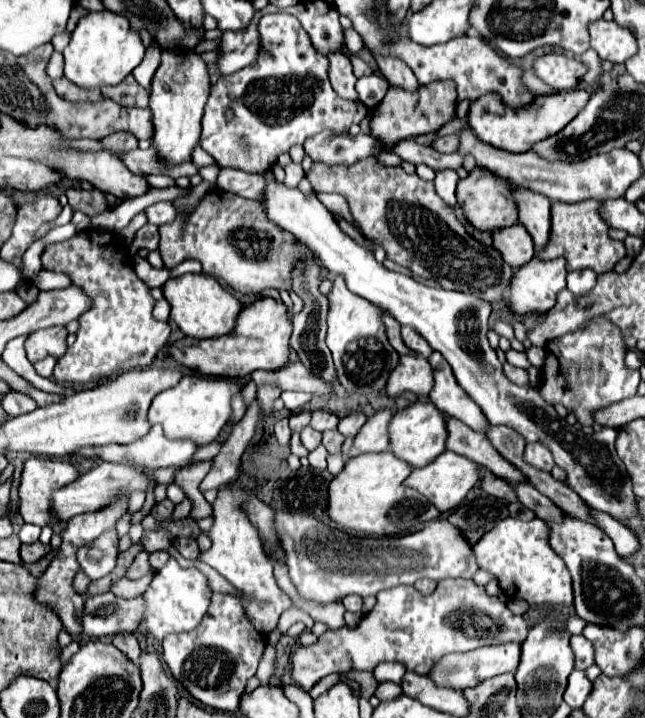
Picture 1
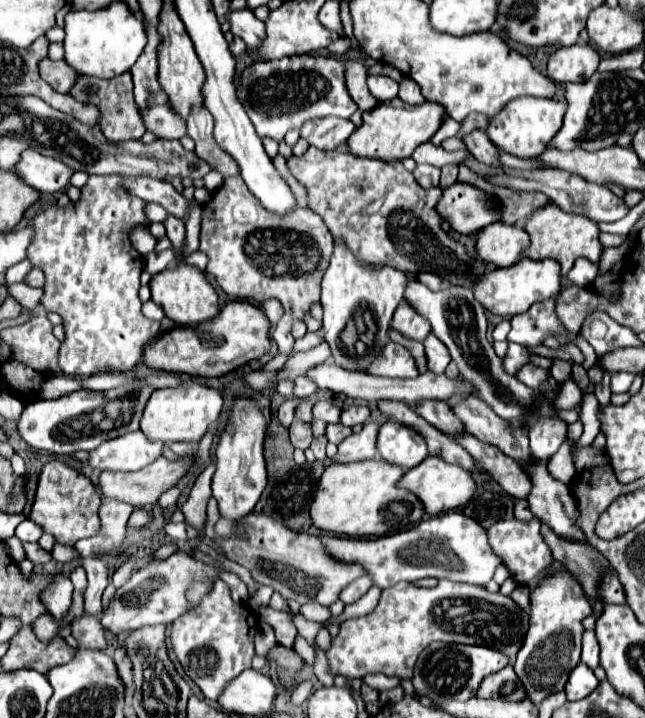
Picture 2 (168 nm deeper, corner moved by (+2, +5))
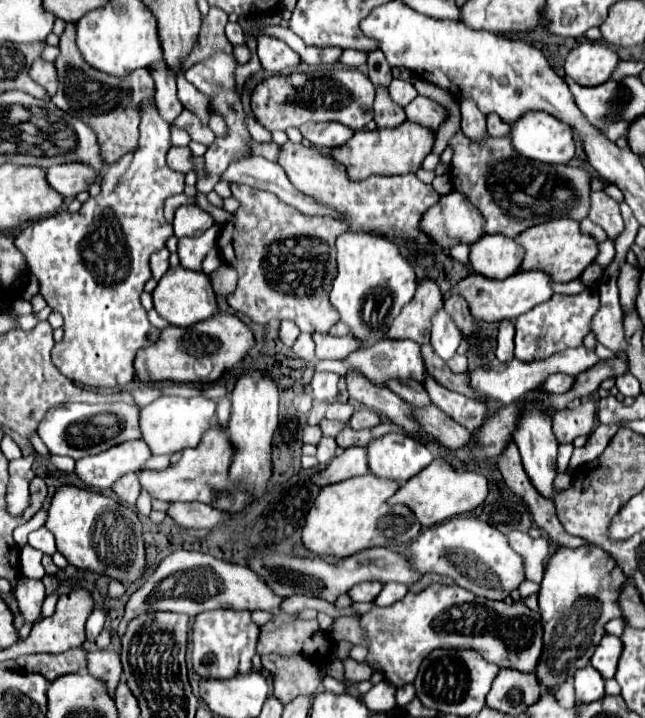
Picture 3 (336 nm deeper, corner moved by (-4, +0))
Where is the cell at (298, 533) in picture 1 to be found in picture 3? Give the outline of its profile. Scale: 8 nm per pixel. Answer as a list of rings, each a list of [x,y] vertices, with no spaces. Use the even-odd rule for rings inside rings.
[[[453,517],[425,529],[405,549],[405,557],[419,575],[437,573],[451,577],[459,587],[487,599],[505,599],[525,579],[523,559],[507,545],[507,537],[475,517]]]

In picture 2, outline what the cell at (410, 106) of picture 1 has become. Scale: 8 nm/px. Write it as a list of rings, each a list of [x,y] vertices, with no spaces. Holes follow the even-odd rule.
[[[399,100],[381,102],[375,110],[363,112],[363,124],[349,136],[347,148],[355,156],[363,158],[381,158],[385,162],[409,158],[417,146],[431,140],[443,122],[445,108],[437,102],[425,102],[421,106],[409,106]]]

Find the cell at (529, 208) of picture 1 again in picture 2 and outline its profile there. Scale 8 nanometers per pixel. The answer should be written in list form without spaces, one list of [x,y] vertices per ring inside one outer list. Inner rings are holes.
[[[477,130],[477,132],[469,132],[461,138],[467,146],[467,150],[479,160],[479,162],[485,162],[485,164],[499,164],[497,162],[497,154],[499,154],[499,148],[489,140],[489,136],[483,132],[483,130]]]

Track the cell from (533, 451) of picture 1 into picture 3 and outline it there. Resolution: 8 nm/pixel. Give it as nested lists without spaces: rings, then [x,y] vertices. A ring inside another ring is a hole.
[[[583,401],[577,409],[563,409],[563,413],[555,413],[553,415],[553,435],[557,439],[557,443],[573,443],[575,437],[579,435],[589,435],[595,423],[595,403],[593,401]]]

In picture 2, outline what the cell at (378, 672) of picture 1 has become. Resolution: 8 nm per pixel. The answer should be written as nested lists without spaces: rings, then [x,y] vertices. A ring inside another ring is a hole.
[[[369,674],[369,676],[363,678],[363,682],[367,686],[371,686],[373,690],[377,690],[377,692],[383,692],[383,690],[389,690],[389,688],[399,686],[399,678],[387,678],[383,674]]]

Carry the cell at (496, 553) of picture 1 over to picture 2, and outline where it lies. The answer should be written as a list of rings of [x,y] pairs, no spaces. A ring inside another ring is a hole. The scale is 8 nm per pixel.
[[[517,518],[501,520],[489,528],[489,544],[491,544],[493,552],[503,558],[503,564],[509,568],[509,572],[517,584],[529,586],[535,576],[541,576],[553,564],[551,550],[545,544],[539,528],[541,528],[541,522],[537,518],[533,518],[531,522],[521,522]]]

